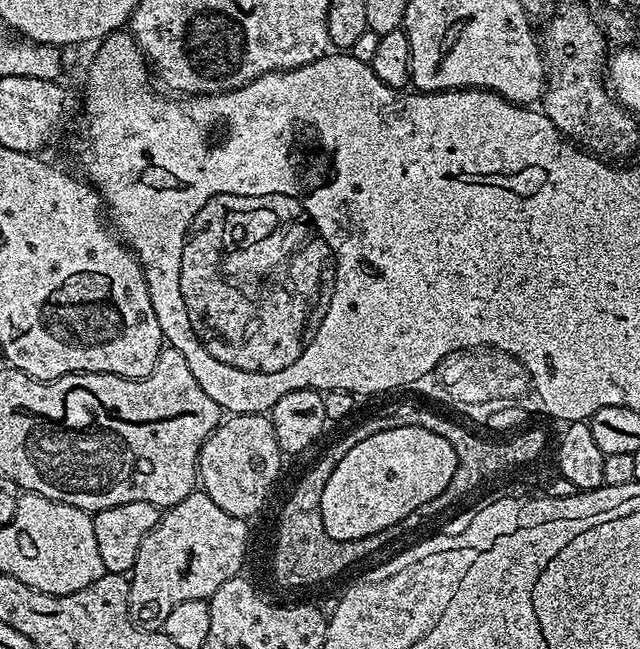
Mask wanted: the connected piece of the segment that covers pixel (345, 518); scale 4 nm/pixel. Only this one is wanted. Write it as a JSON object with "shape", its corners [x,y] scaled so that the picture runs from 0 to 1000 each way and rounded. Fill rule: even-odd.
{"shape":[[[625,656],[580,669],[542,695],[503,755],[500,792],[509,821],[531,834],[564,832],[628,806],[697,755],[711,718],[703,681],[672,663]]]}

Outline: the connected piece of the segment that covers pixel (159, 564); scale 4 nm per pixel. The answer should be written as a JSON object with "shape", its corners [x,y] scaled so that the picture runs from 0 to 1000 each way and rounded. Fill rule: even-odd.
{"shape":[[[303,755],[284,773],[261,784],[250,797],[250,806],[222,832],[213,864],[200,895],[200,940],[208,955],[220,968],[255,969],[259,946],[278,934],[278,928],[325,924],[359,891],[377,880],[381,855],[388,851],[388,814],[377,797],[353,792],[347,780],[339,780],[317,755]]]}

